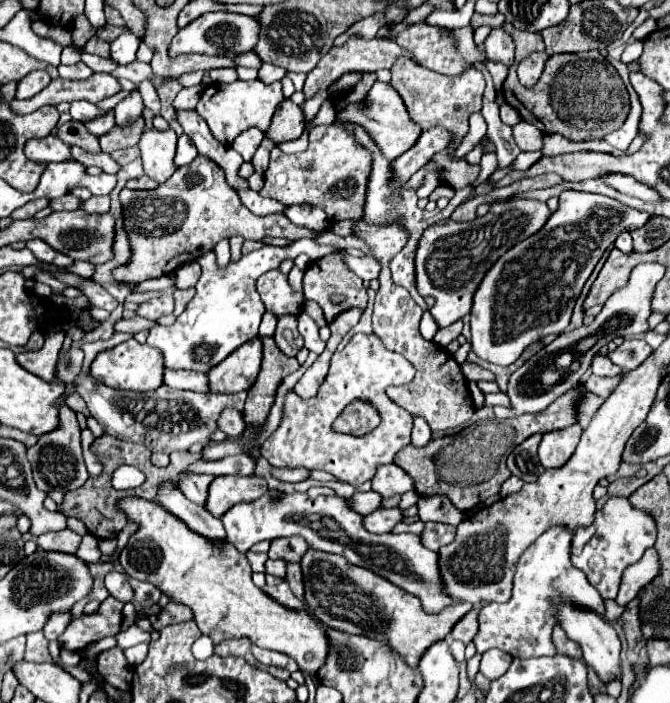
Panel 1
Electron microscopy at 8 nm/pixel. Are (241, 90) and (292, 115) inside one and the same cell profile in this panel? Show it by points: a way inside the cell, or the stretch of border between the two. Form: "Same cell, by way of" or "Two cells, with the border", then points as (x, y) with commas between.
Two cells, with the border (266, 134), (269, 130), (275, 111), (278, 109), (278, 106), (284, 101), (284, 99)

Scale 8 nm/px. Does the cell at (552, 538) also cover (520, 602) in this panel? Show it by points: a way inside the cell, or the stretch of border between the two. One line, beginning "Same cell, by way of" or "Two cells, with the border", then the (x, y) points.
Same cell, by way of (539, 569)

